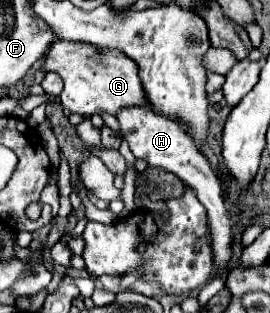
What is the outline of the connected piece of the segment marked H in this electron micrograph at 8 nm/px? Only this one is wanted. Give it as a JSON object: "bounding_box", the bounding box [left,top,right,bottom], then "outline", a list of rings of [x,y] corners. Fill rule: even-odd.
{"bounding_box":[117,106,235,274],"outline":[[[143,106],[123,108],[117,114],[117,120],[121,124],[121,132],[127,138],[135,158],[143,158],[149,162],[149,166],[159,166],[159,168],[165,168],[165,170],[177,174],[187,186],[191,186],[197,192],[199,202],[205,206],[205,210],[209,214],[217,270],[219,270],[219,274],[225,274],[227,272],[225,266],[231,258],[231,230],[233,230],[235,222],[231,220],[231,216],[225,208],[225,198],[221,194],[219,178],[211,170],[207,158],[195,148],[193,140],[187,136],[187,132],[181,128],[179,122],[175,122],[173,118],[163,116],[163,114],[155,114],[151,108],[143,108]]]}

